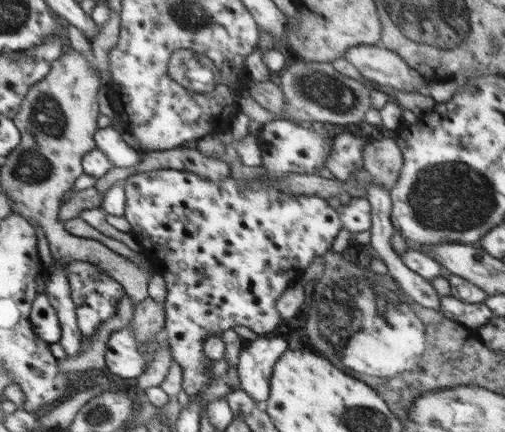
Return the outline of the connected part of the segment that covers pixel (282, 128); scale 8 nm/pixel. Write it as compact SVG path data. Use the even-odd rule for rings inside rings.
M277 119L262 126L261 134L259 134L258 145L262 152L261 167L265 167L268 174L266 180L254 180L254 182L236 182L231 176L218 184L211 183L205 178L201 178L192 172L185 172L177 169L161 169L149 171L147 173L133 173L123 181L124 191L126 194L126 205L124 208L124 217L132 226L132 234L136 241L141 245L141 253L149 262L151 270L161 275L167 283L167 296L164 300L166 323L164 329L170 340L171 354L175 361L181 364L183 368L182 389L189 397L200 397L200 394L217 378L211 377L206 370L211 366L213 360L207 358L203 352L203 343L210 334L219 334L227 329L233 329L236 324L247 326L253 332L259 335L271 335L278 332L279 324L281 324L281 316L276 309L277 299L283 294L283 291L291 284L301 280L301 275L305 269L313 262L315 257L324 256L331 250L332 242L335 240L341 228L339 212L333 209L327 199L321 198L315 194L291 194L288 190L281 192L276 190L276 184L284 179L289 173L307 173L314 174L317 168L326 167L325 161L329 156L329 148L331 148L331 140L328 140L328 131L324 128L324 124L297 124L285 119Z

